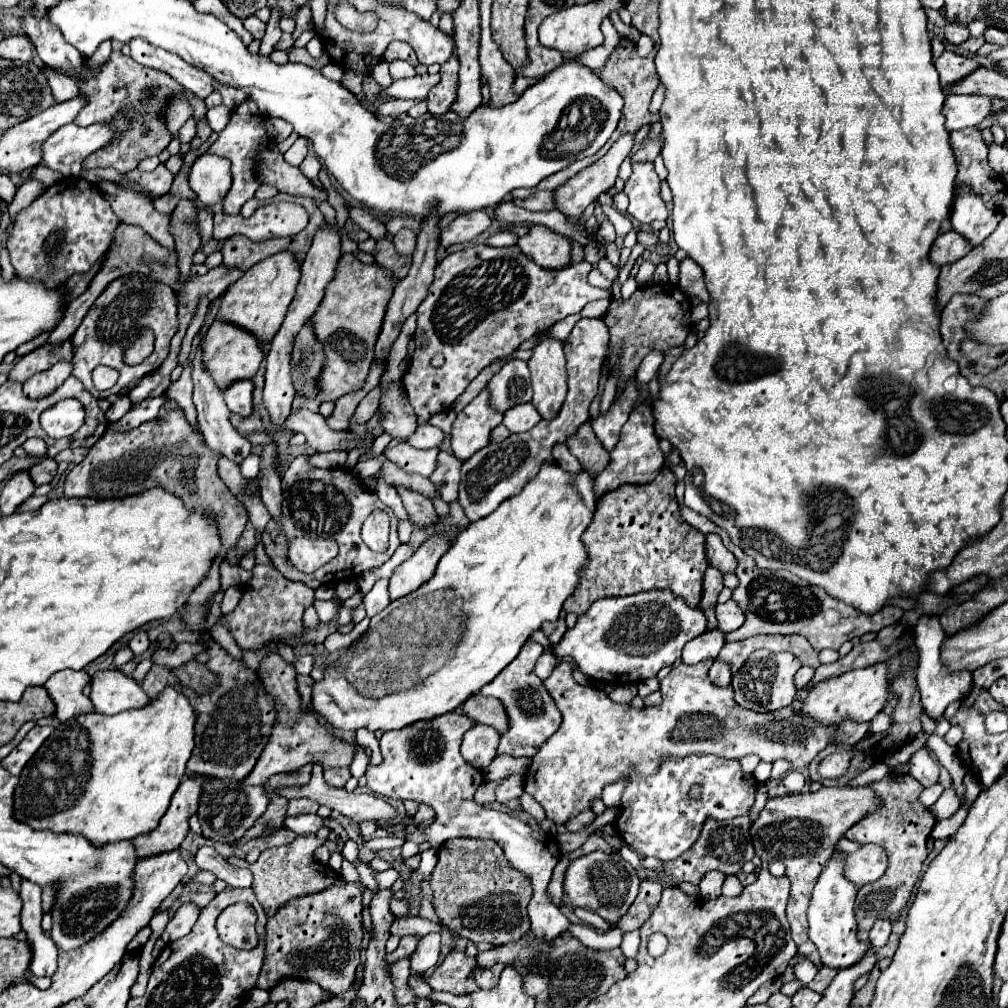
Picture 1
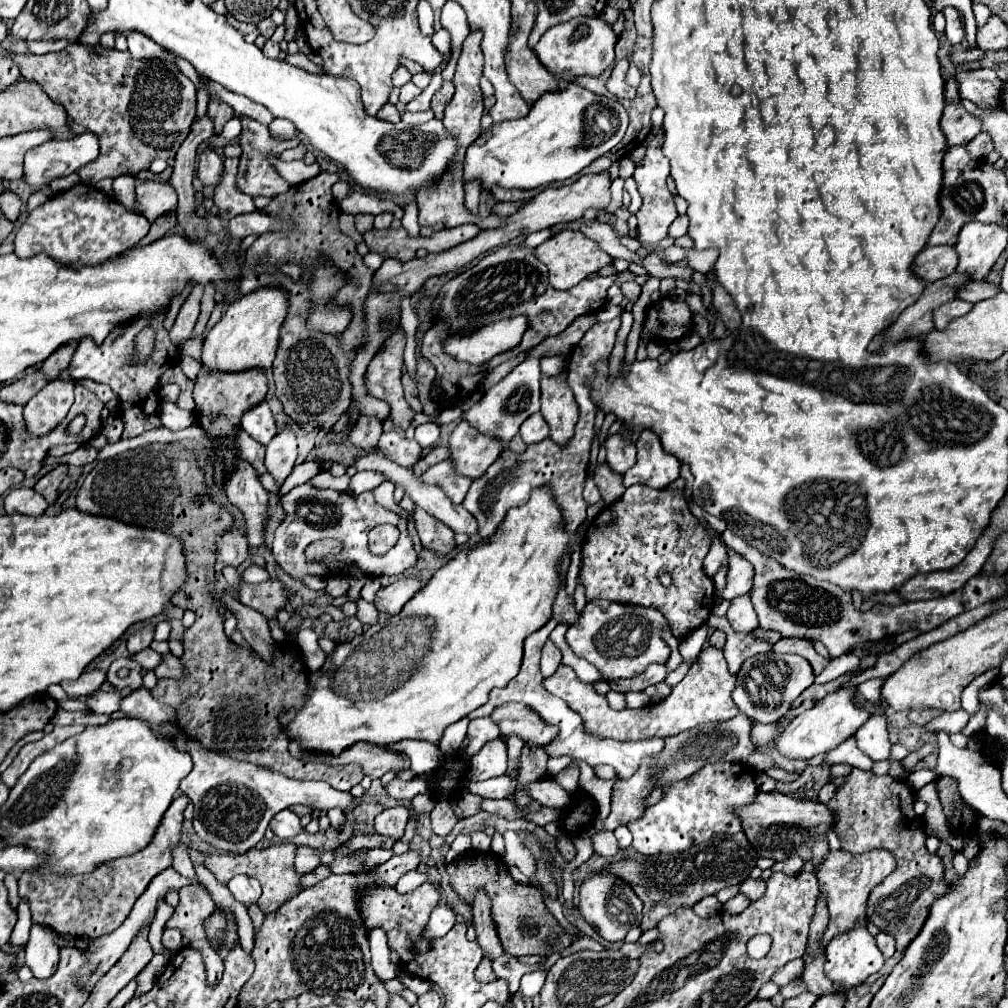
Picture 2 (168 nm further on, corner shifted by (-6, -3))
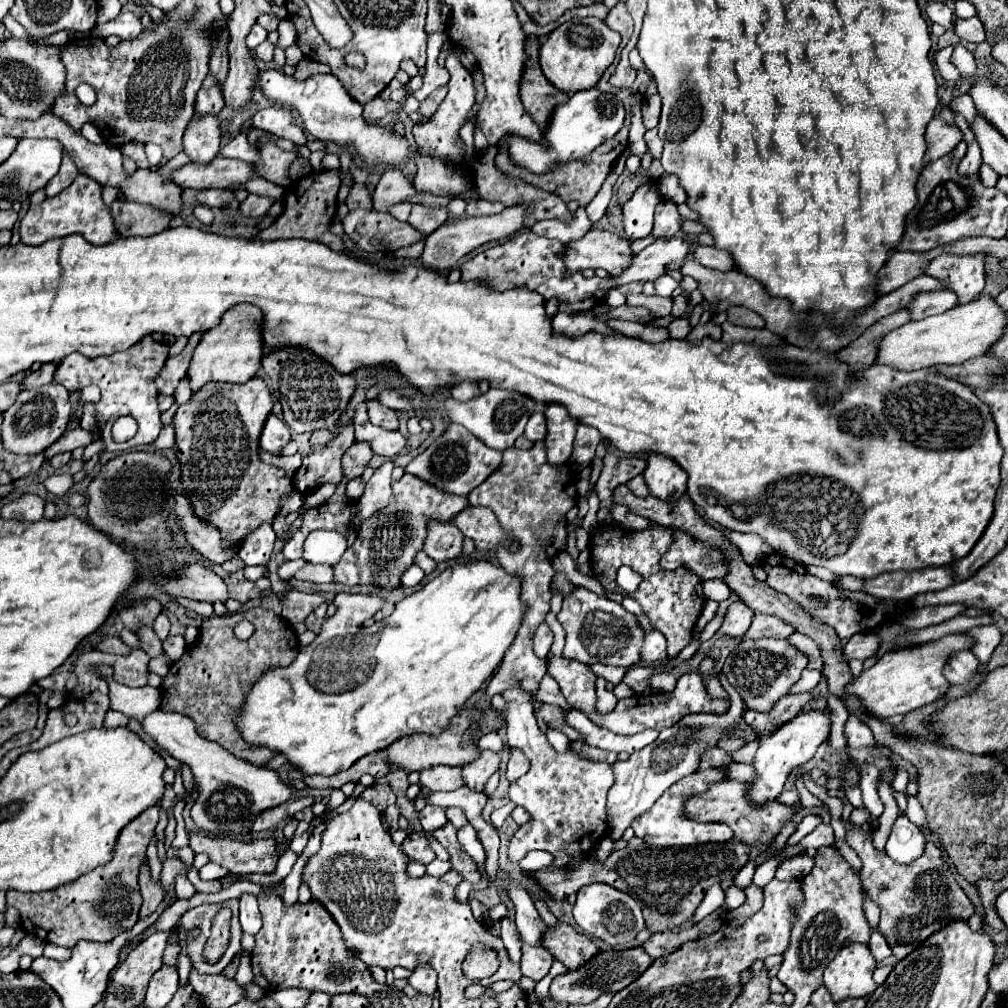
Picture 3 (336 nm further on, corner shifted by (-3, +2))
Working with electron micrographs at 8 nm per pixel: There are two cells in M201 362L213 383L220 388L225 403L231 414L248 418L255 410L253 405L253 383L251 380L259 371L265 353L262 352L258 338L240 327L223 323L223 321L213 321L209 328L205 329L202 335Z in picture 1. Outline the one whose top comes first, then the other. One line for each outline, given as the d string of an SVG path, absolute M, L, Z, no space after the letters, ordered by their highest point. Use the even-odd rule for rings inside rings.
M213 321L209 328L205 329L202 335L201 362L213 383L224 391L232 386L232 383L237 383L242 380L252 380L259 371L262 360L265 359L265 353L262 352L258 338L240 327L223 323L223 321Z
M251 380L232 383L231 387L222 391L222 395L231 414L248 418L255 410L253 405L253 383L251 383Z

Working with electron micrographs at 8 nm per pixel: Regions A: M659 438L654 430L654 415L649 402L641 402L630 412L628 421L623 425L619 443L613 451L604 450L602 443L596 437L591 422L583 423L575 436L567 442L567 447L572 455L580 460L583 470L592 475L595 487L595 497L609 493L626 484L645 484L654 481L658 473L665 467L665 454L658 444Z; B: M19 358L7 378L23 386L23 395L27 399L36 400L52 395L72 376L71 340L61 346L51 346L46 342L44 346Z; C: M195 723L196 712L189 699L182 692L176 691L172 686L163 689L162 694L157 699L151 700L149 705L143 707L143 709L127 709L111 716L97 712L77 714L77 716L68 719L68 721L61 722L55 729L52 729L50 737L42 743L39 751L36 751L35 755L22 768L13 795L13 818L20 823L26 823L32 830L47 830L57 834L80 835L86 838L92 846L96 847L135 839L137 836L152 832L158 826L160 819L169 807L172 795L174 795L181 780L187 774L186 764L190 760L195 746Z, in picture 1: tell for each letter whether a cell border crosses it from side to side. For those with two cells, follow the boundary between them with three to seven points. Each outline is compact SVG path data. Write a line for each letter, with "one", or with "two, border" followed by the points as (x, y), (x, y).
A: two, border (610, 452), (609, 462), (594, 477)
B: two, border (70, 362), (58, 361), (49, 368), (34, 374), (22, 385)
C: one

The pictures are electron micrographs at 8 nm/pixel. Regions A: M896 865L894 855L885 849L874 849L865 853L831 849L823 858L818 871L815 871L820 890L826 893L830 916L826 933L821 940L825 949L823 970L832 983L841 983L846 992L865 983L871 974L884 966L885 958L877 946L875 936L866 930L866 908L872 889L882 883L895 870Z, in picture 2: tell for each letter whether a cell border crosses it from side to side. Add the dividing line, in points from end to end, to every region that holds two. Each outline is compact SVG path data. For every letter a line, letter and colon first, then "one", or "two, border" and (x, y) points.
A: two, border (865, 927), (858, 920), (847, 930), (834, 935), (824, 947)

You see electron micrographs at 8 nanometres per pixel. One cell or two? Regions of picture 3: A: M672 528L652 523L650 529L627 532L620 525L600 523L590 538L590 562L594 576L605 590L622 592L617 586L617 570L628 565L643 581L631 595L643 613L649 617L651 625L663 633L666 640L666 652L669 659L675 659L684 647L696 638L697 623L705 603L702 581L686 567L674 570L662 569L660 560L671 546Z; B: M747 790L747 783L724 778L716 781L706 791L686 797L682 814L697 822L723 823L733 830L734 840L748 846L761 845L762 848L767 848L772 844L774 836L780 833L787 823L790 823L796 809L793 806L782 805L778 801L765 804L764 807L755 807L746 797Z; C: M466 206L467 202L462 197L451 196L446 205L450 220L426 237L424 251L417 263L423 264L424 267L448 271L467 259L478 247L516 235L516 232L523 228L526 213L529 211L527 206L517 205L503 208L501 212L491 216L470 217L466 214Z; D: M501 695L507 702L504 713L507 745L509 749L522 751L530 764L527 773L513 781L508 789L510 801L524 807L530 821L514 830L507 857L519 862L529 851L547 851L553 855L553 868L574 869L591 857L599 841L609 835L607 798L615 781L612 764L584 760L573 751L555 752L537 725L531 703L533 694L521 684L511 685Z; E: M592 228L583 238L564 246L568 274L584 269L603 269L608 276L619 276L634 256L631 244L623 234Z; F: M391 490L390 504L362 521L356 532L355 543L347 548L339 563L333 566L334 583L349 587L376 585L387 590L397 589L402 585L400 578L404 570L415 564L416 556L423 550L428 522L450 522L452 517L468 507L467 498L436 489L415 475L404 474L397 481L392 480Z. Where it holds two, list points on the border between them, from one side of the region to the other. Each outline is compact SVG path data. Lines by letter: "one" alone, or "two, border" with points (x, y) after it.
A: one
B: one
C: one
D: one
E: one
F: one

